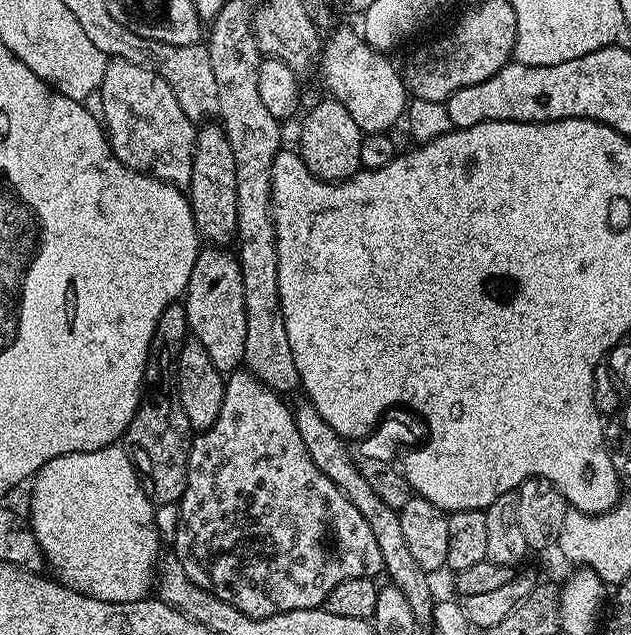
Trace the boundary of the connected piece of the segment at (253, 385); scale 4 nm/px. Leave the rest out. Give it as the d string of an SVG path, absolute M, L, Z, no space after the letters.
M236 369L226 376L221 411L217 413L217 421L213 421L213 425L209 425L209 429L198 432L192 438L191 452L187 462L185 493L177 504L179 520L177 521L173 554L177 557L181 569L185 569L185 577L189 577L189 581L195 587L213 593L221 601L241 609L241 613L254 619L282 615L284 611L292 611L300 607L301 601L307 605L322 604L329 597L329 593L337 585L341 585L341 581L375 577L383 571L381 548L373 538L373 533L369 530L369 524L365 521L365 517L361 517L361 513L357 513L357 509L353 509L353 505L341 493L341 489L337 489L337 485L333 485L333 481L329 481L329 477L325 477L325 473L321 473L321 469L317 469L317 465L313 465L313 461L305 449L305 441L301 441L301 433L297 433L292 408L286 407L279 399L282 398L276 392L269 390L259 378L246 369Z

